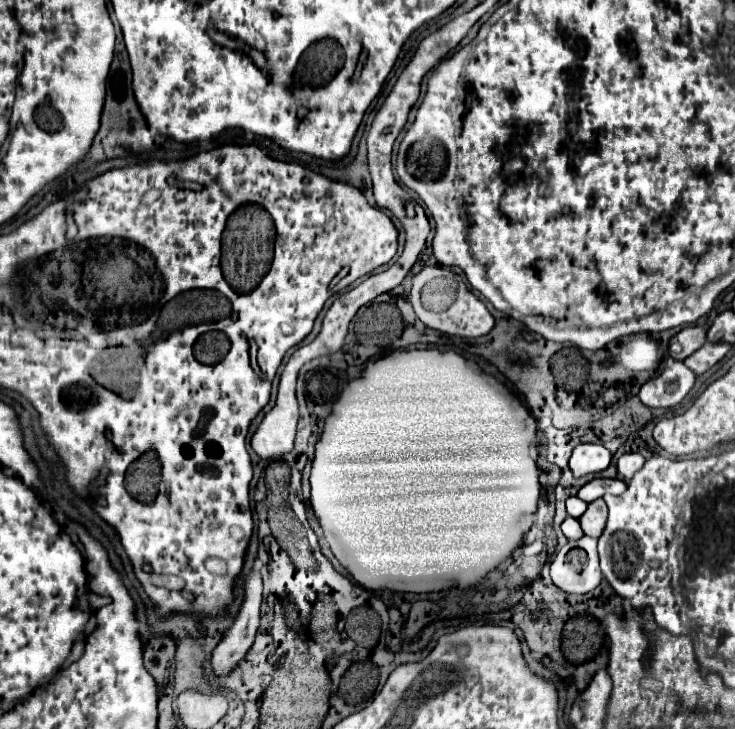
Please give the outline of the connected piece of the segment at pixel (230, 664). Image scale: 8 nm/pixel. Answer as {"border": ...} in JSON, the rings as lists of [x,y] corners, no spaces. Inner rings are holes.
{"border":[[[250,570],[244,576],[244,602],[232,626],[224,632],[210,660],[212,672],[216,676],[228,674],[252,646],[260,620],[260,602],[262,602],[262,578],[258,570]]]}

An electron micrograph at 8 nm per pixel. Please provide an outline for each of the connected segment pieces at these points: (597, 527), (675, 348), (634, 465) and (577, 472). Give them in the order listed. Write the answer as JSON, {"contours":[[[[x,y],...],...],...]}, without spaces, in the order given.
{"contours":[[[[602,498],[594,500],[588,504],[588,510],[580,516],[580,526],[584,530],[586,536],[592,536],[592,538],[598,538],[606,526],[606,502]]],[[[712,310],[712,314],[708,316],[708,322],[704,326],[686,326],[676,336],[672,336],[672,340],[670,340],[670,356],[676,358],[676,360],[684,360],[692,352],[696,352],[706,342],[708,328],[710,328],[716,314],[718,312]]],[[[626,452],[618,458],[618,474],[622,476],[622,480],[630,480],[640,468],[644,466],[644,456],[642,454],[634,454],[634,452]]],[[[578,444],[570,456],[570,470],[576,478],[584,474],[596,474],[608,468],[612,452],[600,444]]]]}

